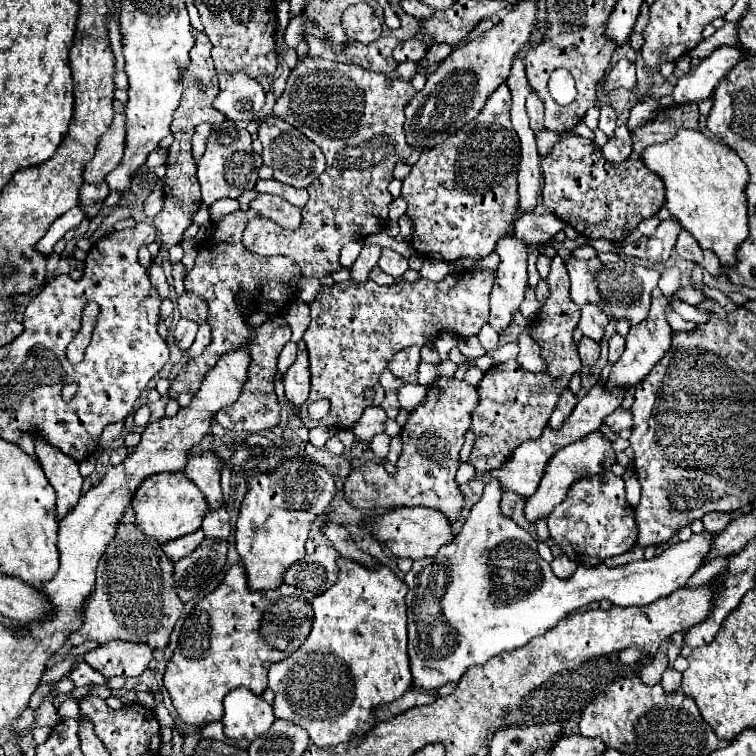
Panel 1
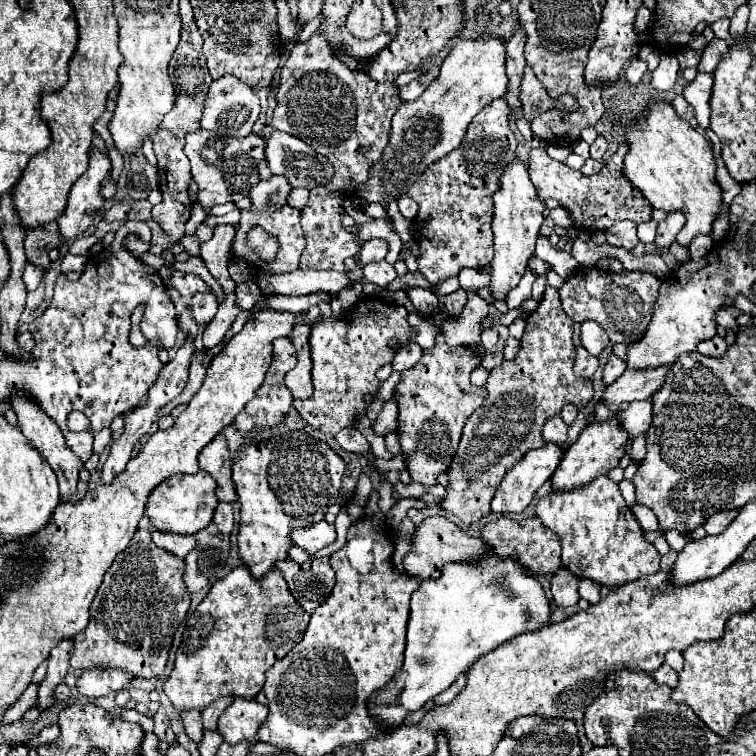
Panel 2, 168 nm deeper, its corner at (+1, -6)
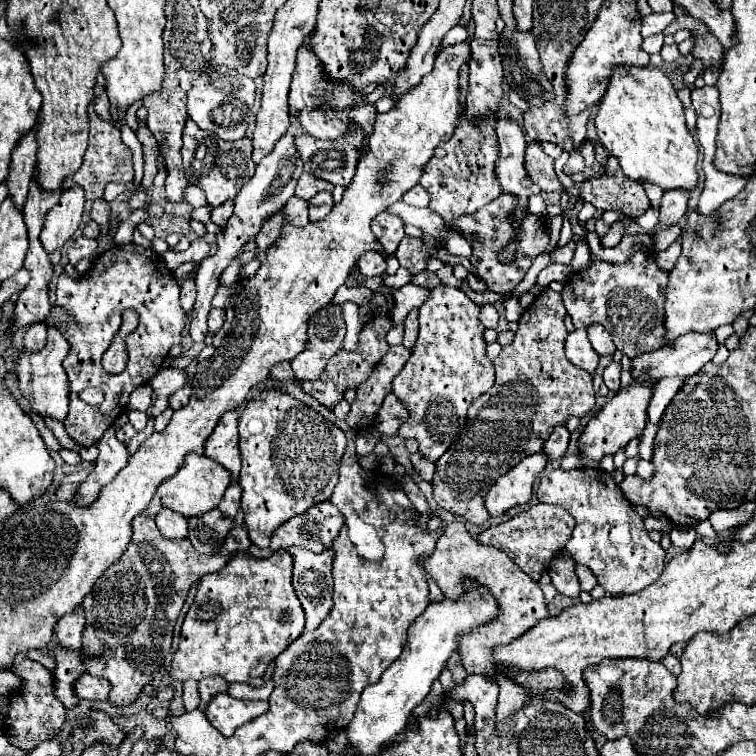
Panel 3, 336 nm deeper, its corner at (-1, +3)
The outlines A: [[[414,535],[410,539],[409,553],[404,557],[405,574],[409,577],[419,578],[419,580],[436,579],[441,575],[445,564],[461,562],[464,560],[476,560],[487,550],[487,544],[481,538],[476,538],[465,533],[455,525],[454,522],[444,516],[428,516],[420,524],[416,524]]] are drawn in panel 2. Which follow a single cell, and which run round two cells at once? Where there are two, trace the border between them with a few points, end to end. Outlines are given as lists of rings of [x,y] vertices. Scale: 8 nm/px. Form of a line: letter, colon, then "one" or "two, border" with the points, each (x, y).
A: one

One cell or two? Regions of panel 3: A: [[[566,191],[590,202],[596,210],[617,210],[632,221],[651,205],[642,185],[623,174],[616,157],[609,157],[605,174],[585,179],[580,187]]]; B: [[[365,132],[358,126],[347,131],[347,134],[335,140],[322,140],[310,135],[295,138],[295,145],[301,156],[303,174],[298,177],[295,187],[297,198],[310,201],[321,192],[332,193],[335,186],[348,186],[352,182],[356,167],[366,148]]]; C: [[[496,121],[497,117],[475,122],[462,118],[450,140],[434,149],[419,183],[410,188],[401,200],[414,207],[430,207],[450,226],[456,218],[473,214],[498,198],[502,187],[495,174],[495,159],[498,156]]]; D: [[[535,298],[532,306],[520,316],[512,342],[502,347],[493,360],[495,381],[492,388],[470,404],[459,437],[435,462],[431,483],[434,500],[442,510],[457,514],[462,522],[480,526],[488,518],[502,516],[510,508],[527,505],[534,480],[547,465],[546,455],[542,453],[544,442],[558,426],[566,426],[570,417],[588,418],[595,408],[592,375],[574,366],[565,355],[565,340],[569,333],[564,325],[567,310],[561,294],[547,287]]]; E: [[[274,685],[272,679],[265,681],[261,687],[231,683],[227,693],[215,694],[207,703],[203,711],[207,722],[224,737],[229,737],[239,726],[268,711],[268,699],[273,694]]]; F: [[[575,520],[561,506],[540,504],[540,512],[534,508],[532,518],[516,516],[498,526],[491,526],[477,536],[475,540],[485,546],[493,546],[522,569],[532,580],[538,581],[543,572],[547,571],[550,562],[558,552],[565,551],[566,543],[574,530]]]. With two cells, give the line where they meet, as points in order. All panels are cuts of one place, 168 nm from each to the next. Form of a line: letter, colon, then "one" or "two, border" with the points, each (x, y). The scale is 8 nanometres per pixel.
A: one
B: two, border (303, 171), (325, 179), (334, 186)
C: two, border (419, 182), (429, 195), (429, 206)
D: two, border (541, 451), (524, 457), (489, 488), (483, 499), (483, 505), (489, 517)
E: two, border (227, 692), (229, 695), (241, 699), (267, 701)
F: one

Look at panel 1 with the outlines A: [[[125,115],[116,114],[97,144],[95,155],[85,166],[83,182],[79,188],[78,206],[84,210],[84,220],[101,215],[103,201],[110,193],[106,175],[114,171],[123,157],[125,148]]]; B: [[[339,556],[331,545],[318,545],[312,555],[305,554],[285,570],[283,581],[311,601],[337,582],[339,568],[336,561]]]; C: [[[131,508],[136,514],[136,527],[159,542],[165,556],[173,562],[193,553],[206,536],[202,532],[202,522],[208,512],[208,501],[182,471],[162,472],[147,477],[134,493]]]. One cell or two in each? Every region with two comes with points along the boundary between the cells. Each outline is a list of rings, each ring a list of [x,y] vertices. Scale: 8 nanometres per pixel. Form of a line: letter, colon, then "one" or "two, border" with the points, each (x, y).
A: one
B: one
C: two, border (201, 528), (181, 536), (161, 544)

